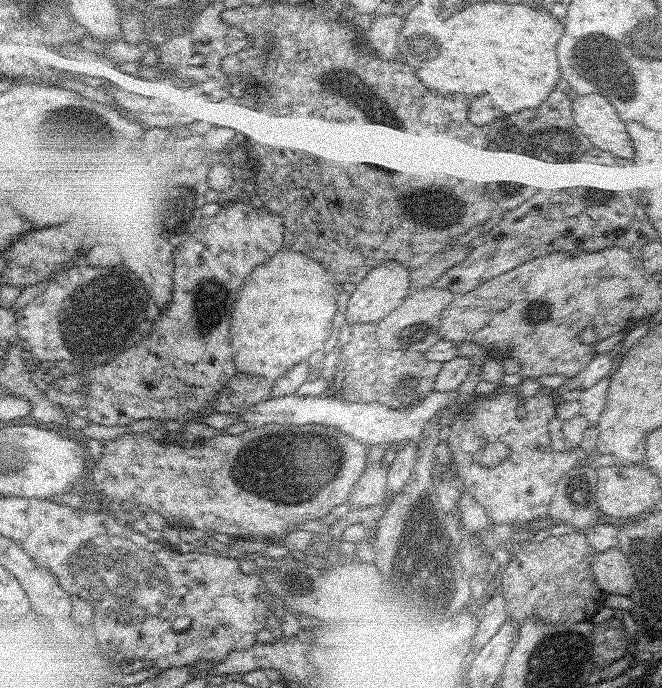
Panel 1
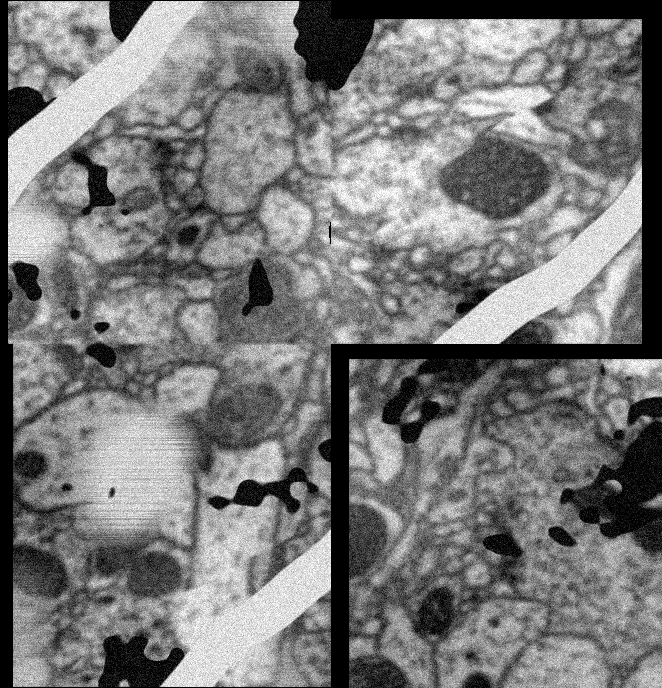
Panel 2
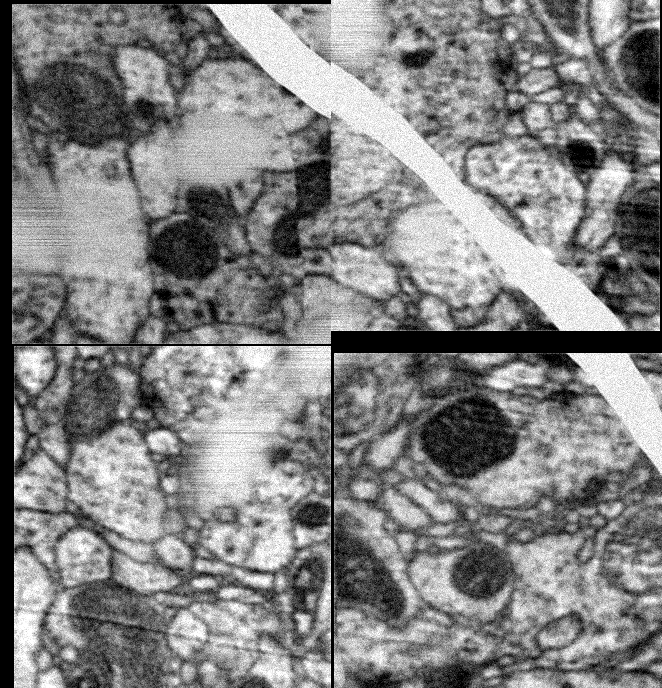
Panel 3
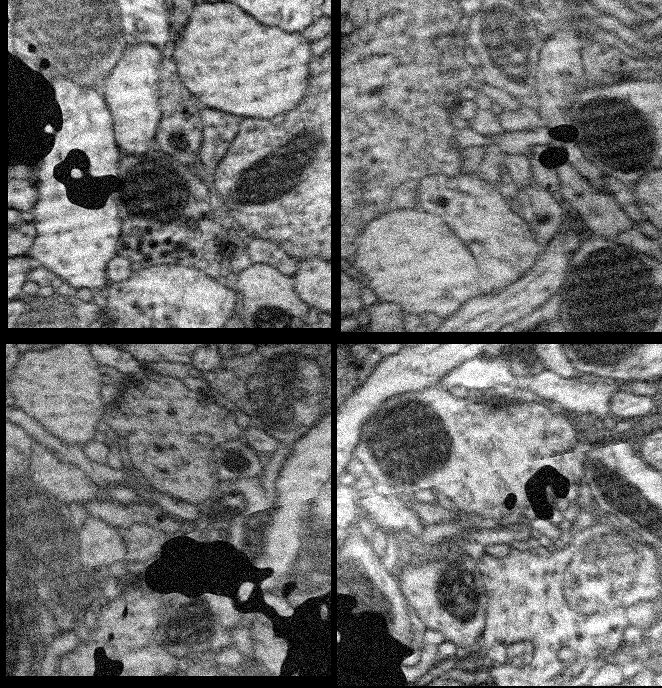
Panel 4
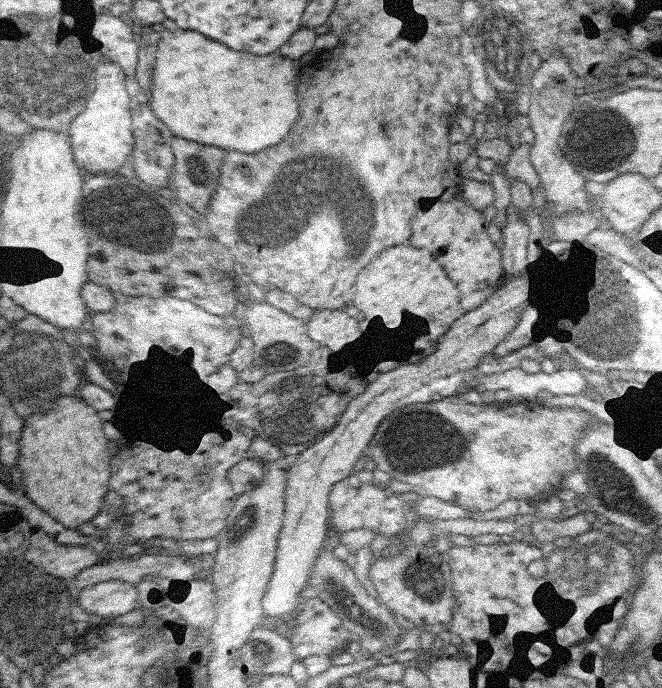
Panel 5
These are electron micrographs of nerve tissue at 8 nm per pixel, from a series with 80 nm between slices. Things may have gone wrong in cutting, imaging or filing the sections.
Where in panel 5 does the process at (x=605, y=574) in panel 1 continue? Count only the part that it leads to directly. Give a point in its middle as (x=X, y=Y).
(x=116, y=598)

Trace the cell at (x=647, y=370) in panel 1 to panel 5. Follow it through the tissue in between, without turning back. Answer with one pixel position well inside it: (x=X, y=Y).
(x=66, y=460)

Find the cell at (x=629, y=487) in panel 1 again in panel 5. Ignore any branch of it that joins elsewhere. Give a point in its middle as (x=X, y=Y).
(x=68, y=562)

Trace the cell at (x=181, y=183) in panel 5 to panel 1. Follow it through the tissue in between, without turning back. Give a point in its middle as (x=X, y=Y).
(x=483, y=109)

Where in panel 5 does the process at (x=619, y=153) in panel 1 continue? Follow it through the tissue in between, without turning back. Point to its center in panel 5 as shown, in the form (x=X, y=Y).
(x=102, y=134)

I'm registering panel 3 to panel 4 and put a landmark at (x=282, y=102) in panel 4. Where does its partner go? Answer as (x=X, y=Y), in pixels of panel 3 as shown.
(x=303, y=117)

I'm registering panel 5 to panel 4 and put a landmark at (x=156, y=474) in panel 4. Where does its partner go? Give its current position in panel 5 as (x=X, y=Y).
(x=167, y=522)

